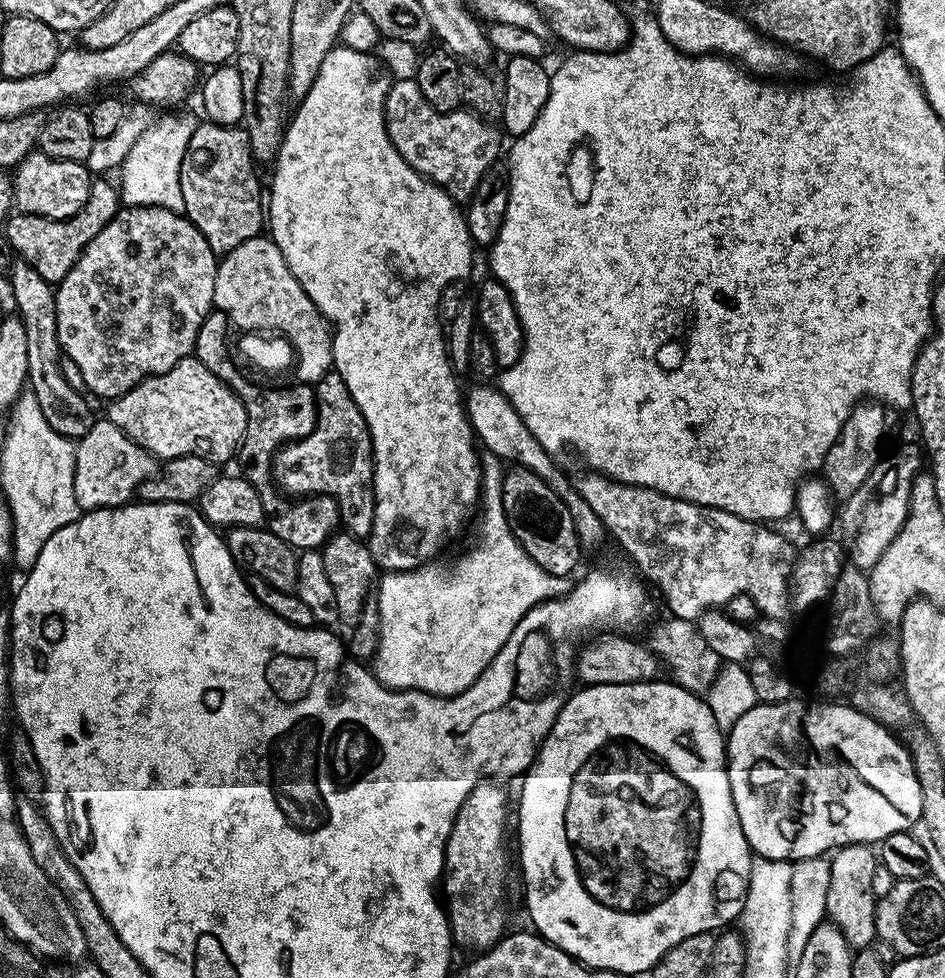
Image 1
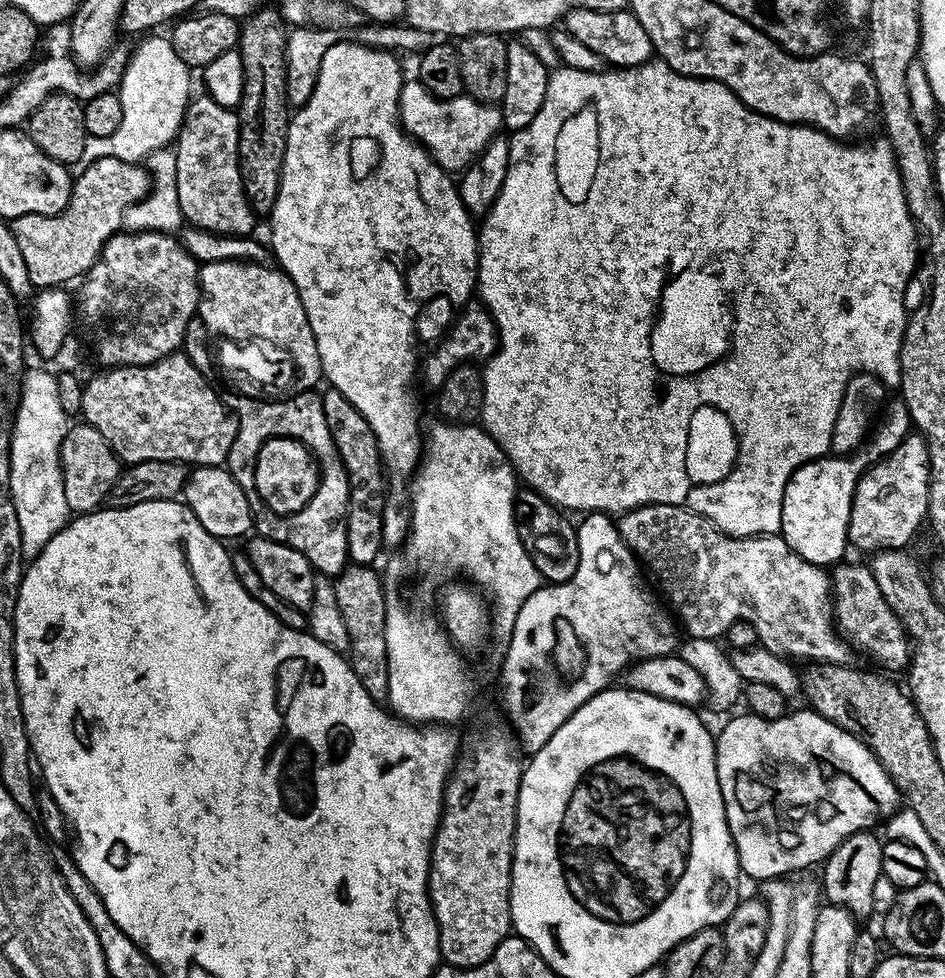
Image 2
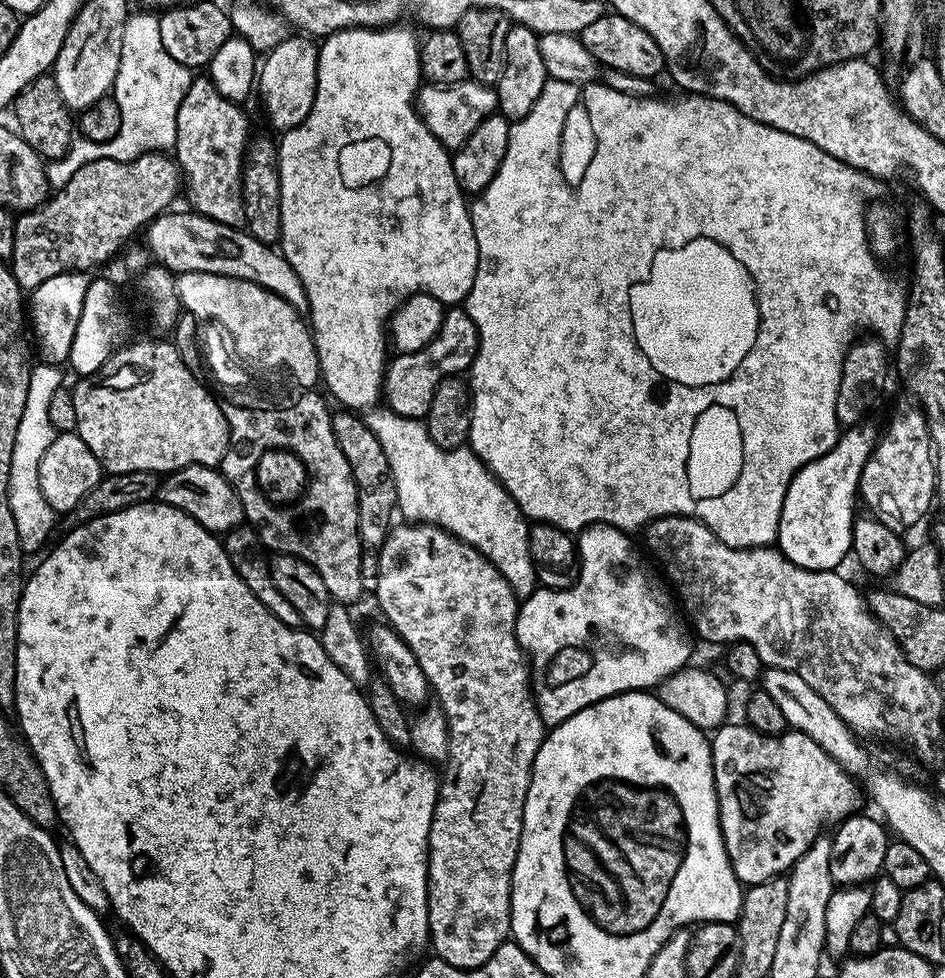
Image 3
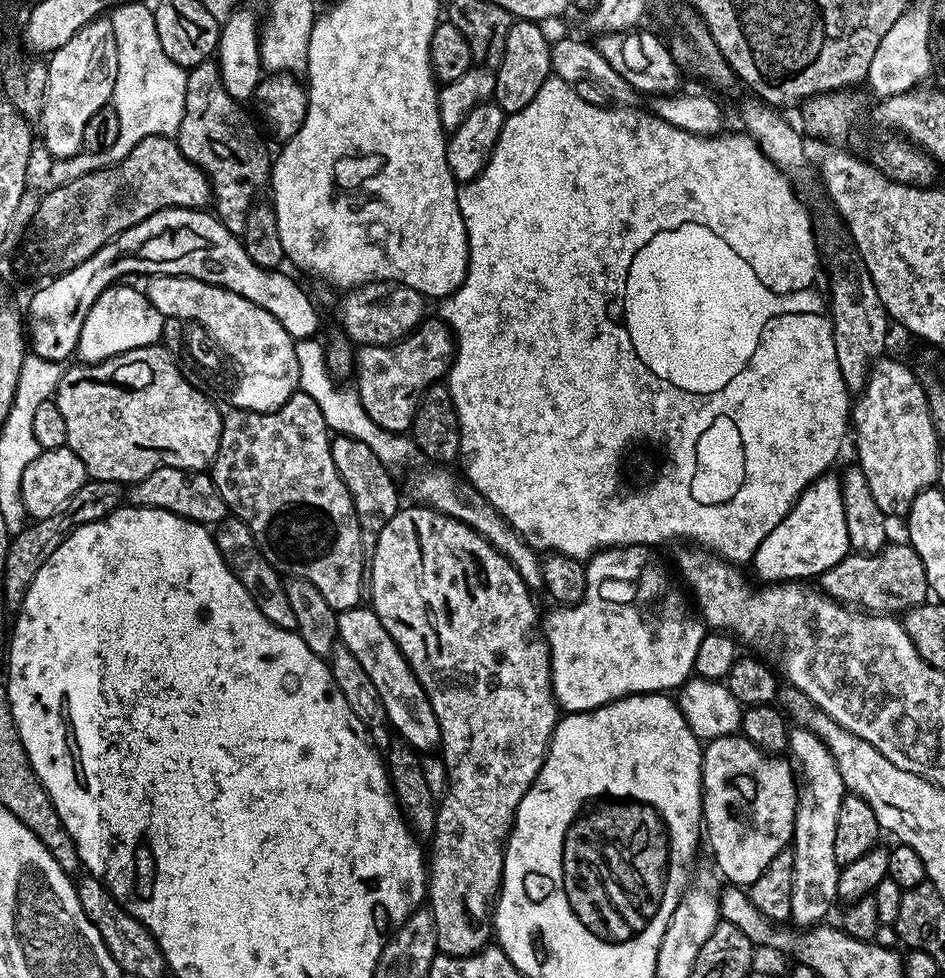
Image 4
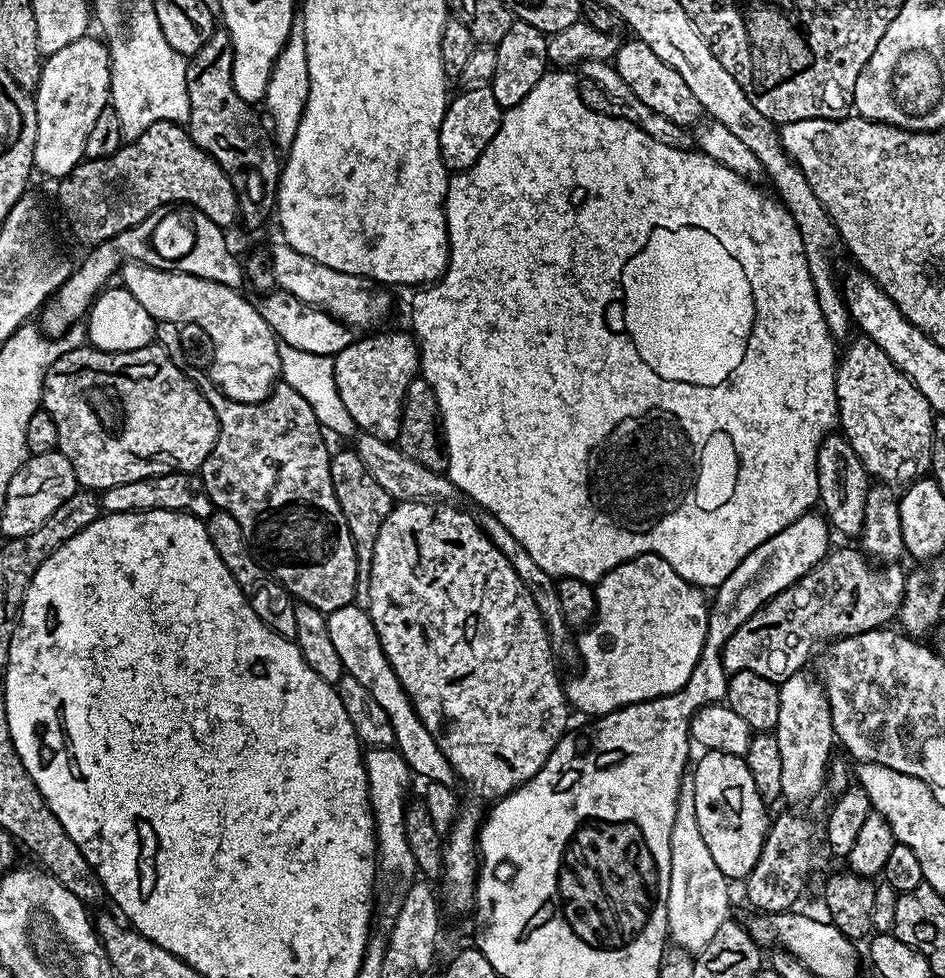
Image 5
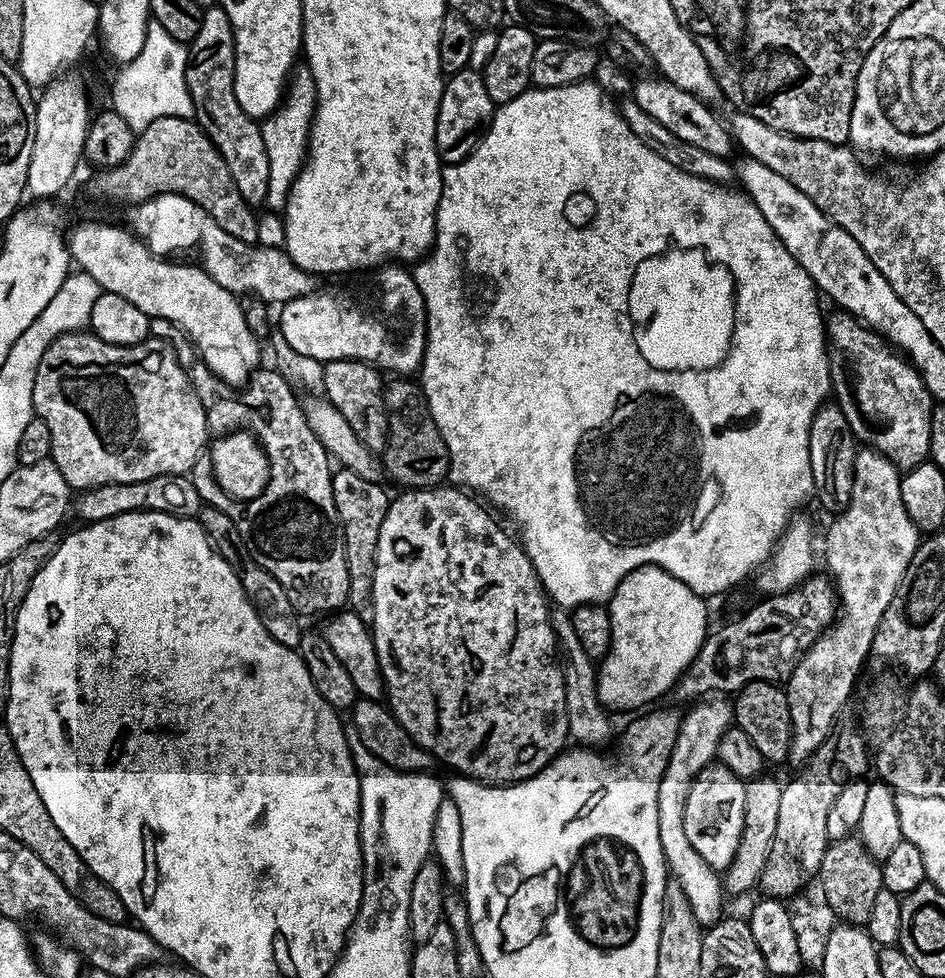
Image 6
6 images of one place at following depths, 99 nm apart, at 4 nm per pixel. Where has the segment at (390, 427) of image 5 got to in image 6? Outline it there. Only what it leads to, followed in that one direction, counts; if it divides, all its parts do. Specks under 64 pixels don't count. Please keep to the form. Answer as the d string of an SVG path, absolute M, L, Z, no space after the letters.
M329 360L324 364L323 395L335 406L336 412L346 418L349 426L356 429L364 447L369 450L383 449L388 441L388 417L384 415L384 390L380 376L377 369L361 360Z

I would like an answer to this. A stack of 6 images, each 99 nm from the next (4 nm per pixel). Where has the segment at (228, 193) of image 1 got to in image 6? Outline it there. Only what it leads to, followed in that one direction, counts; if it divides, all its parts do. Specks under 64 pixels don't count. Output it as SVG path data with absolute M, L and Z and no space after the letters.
M219 6L203 9L204 17L200 23L200 29L196 39L191 41L188 53L188 69L186 70L186 86L192 95L192 106L195 119L198 121L204 133L212 140L212 144L222 154L230 174L234 178L234 186L238 186L238 194L247 204L260 206L266 198L266 185L270 179L270 158L266 158L266 142L261 125L253 117L238 106L238 98L234 94L234 70L236 69L236 39L230 18L226 10Z

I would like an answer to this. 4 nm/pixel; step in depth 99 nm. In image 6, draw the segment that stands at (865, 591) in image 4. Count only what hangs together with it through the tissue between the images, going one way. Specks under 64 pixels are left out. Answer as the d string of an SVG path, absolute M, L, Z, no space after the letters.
M809 575L808 579L784 592L765 595L749 612L737 620L709 631L704 645L688 665L687 672L676 681L674 693L680 700L695 701L703 692L735 694L755 680L783 681L792 675L797 658L814 643L832 623L838 612L835 587L827 575Z

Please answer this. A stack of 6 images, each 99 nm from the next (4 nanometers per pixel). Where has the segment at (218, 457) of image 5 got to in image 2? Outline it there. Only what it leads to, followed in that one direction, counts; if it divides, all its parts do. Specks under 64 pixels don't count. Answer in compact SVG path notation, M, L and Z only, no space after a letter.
M315 391L300 392L287 398L265 398L255 400L253 396L243 394L233 395L230 408L236 418L236 437L228 451L226 467L234 482L246 490L246 502L250 502L253 517L265 515L266 509L258 490L254 486L254 466L260 457L260 447L273 438L298 440L322 469L322 496L324 492L324 512L320 509L319 499L313 498L302 506L300 512L291 516L277 518L275 515L265 515L265 520L258 524L261 536L271 536L273 540L282 542L298 554L306 554L312 567L324 578L335 578L348 567L348 503L352 497L352 488L348 485L348 471L340 461L334 438L330 434L330 426L326 422L324 402Z

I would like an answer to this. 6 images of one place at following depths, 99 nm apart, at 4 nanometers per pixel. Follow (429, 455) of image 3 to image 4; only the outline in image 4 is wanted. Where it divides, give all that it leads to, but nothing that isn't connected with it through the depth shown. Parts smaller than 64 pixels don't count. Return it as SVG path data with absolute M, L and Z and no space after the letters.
M316 338L296 341L296 357L300 375L299 391L310 394L310 398L314 398L314 402L318 402L318 406L322 410L322 418L326 418L328 427L333 433L358 438L358 442L366 442L366 446L370 446L370 450L374 450L374 454L378 454L378 458L383 464L395 466L395 464L406 463L411 456L414 456L414 445L411 439L399 432L382 430L382 426L378 426L378 422L374 422L370 418L370 414L366 414L356 391L351 387L339 388L336 385L339 383L328 370L328 353L325 345L319 344L318 341L319 339Z

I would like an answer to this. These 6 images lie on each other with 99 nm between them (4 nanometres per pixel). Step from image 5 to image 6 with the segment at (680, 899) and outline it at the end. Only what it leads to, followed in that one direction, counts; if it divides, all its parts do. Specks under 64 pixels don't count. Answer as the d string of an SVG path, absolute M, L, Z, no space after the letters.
M712 698L709 704L696 702L687 713L683 713L678 730L678 738L672 747L672 753L668 759L666 770L660 779L658 786L658 838L662 842L664 851L664 863L668 865L671 879L675 887L686 898L694 918L701 926L711 926L721 919L720 902L724 898L722 893L722 876L717 869L712 868L690 846L690 838L686 838L686 826L684 825L684 810L686 798L692 785L692 779L700 773L703 768L716 760L716 751L720 735L733 723L734 708L727 699Z

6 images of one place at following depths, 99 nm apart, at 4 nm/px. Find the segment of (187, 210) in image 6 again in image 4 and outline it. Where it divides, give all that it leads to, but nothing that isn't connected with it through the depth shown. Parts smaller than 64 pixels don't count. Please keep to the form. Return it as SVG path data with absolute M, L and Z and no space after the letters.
M375 280L347 289L340 300L340 324L343 335L353 345L393 344L413 332L425 319L426 297L418 290L392 280Z

